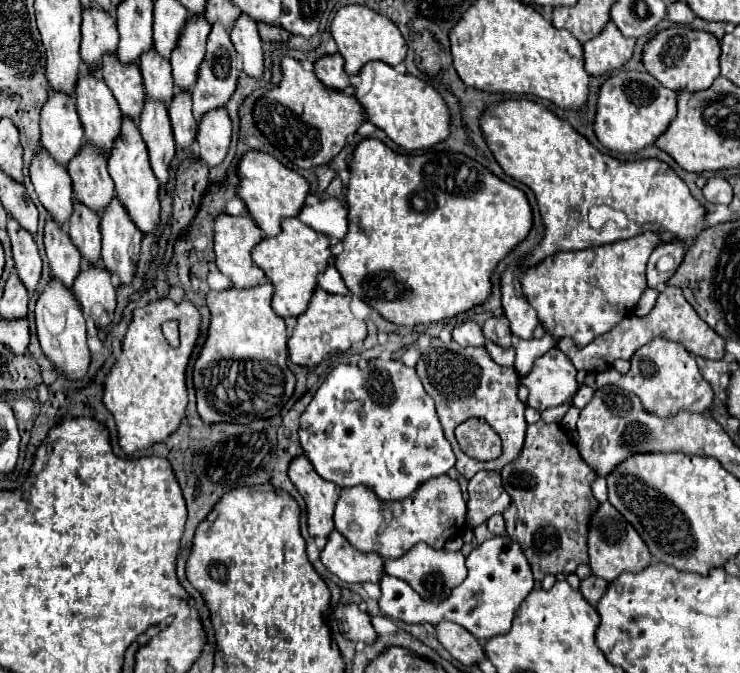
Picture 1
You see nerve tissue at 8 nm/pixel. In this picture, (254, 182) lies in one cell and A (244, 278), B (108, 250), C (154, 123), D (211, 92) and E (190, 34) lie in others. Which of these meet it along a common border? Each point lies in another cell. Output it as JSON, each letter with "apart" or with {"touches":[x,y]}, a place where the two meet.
{"A":{"touches":[256,223]},"B":"apart","C":"apart","D":"apart","E":"apart"}

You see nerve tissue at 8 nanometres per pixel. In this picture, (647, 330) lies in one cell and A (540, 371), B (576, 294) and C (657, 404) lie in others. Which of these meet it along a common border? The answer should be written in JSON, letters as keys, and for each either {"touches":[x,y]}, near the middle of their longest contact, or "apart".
{"A":{"touches":[567,357]},"B":{"touches":[596,337]},"C":{"touches":[669,341]}}

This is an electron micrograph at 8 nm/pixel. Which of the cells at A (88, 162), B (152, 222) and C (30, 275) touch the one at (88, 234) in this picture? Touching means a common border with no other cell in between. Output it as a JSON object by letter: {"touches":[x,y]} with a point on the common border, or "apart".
{"A":{"touches":[88,207]},"B":"apart","C":"apart"}

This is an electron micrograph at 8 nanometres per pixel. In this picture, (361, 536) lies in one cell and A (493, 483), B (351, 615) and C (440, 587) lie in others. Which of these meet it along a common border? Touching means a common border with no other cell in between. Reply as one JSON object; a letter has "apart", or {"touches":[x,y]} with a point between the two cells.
{"A":{"touches":[467,513]},"B":"apart","C":{"touches":[412,547]}}

